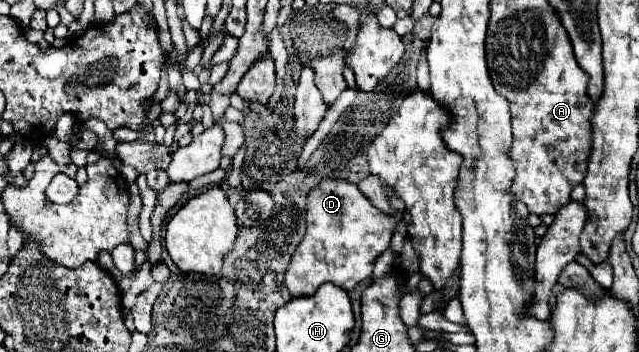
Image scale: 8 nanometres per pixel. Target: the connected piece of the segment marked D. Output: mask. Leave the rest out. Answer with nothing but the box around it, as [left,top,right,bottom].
[285,181,397,297]

